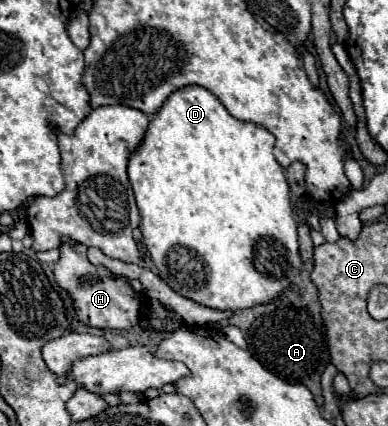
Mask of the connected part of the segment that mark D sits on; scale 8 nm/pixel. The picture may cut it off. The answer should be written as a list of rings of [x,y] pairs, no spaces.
[[[186,86],[182,90],[172,92],[172,96],[168,96],[164,106],[152,116],[142,144],[128,160],[128,176],[130,176],[130,184],[134,188],[134,196],[136,196],[138,210],[142,216],[140,230],[142,230],[148,254],[150,254],[154,266],[158,268],[160,278],[164,282],[168,282],[168,286],[174,292],[178,292],[180,296],[190,298],[190,300],[198,302],[200,306],[208,306],[214,310],[238,312],[238,310],[246,310],[246,308],[254,308],[258,304],[268,304],[272,300],[278,300],[292,286],[292,280],[302,272],[304,262],[300,258],[298,230],[296,230],[296,220],[294,220],[294,212],[292,212],[292,204],[290,204],[290,190],[288,190],[288,182],[284,178],[282,166],[276,162],[272,150],[274,150],[274,136],[266,128],[236,120],[222,106],[222,102],[202,86]]]

